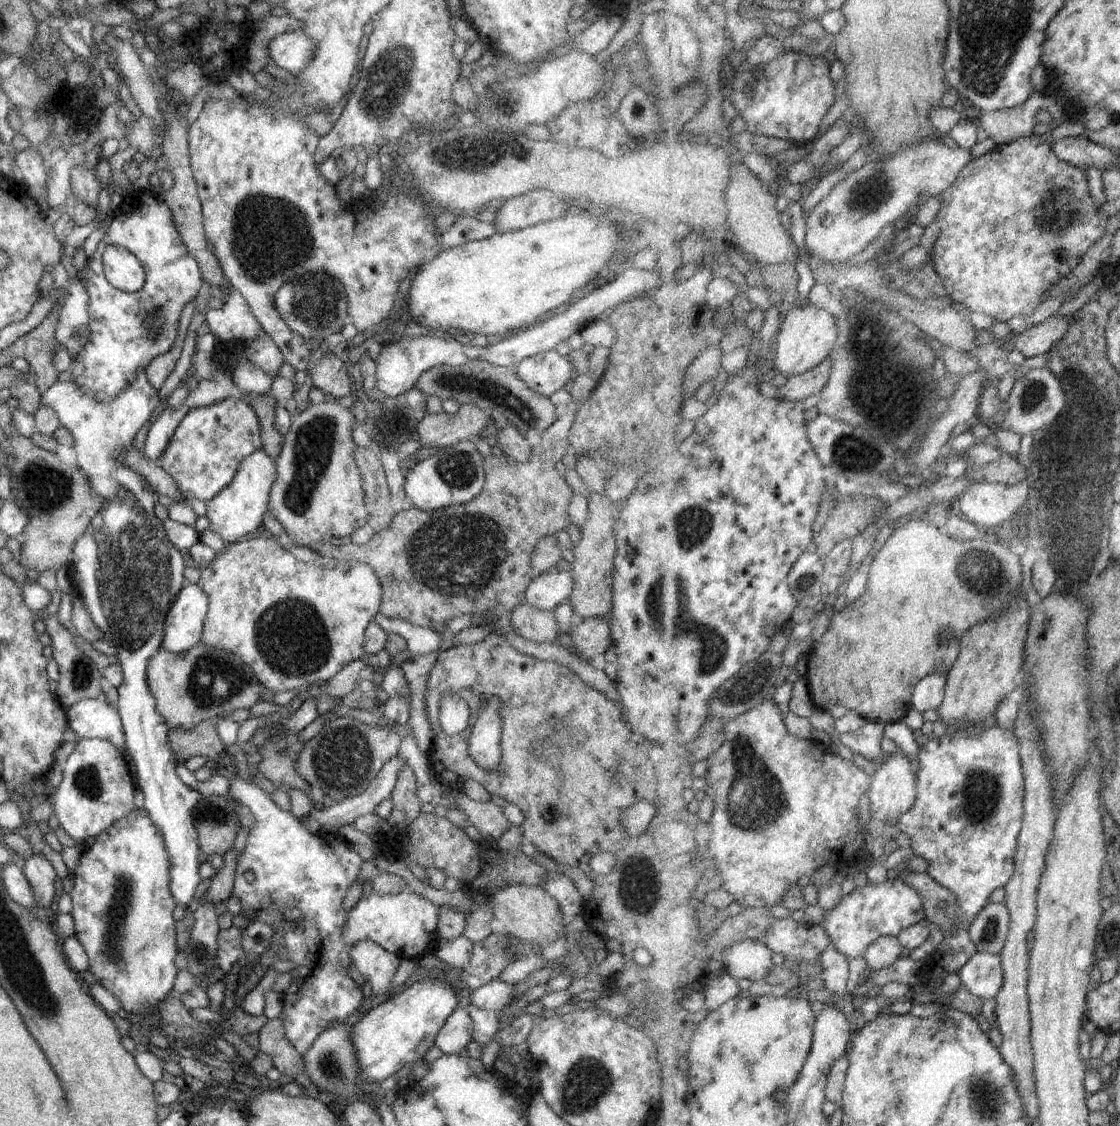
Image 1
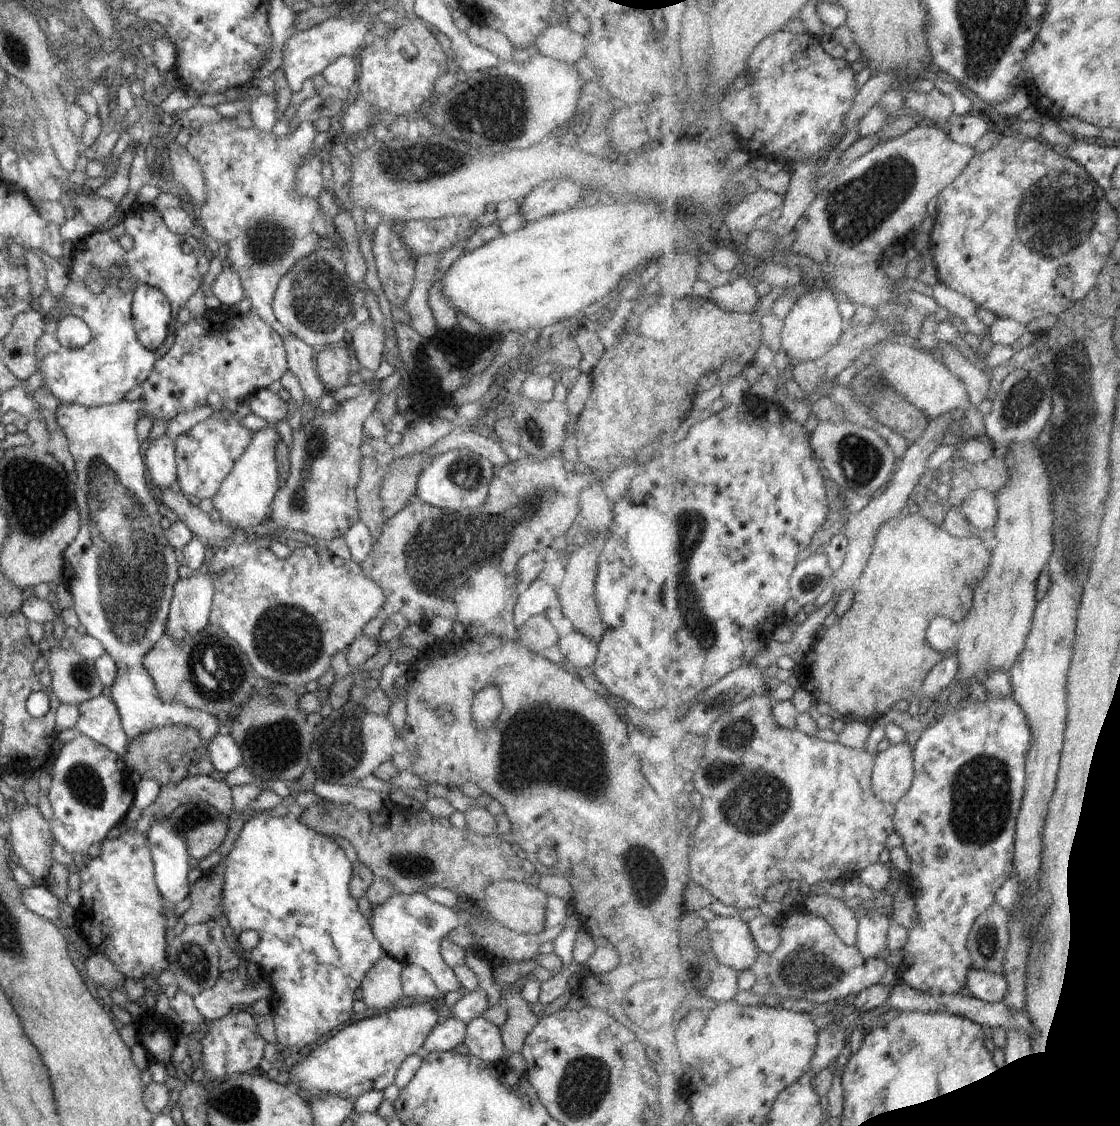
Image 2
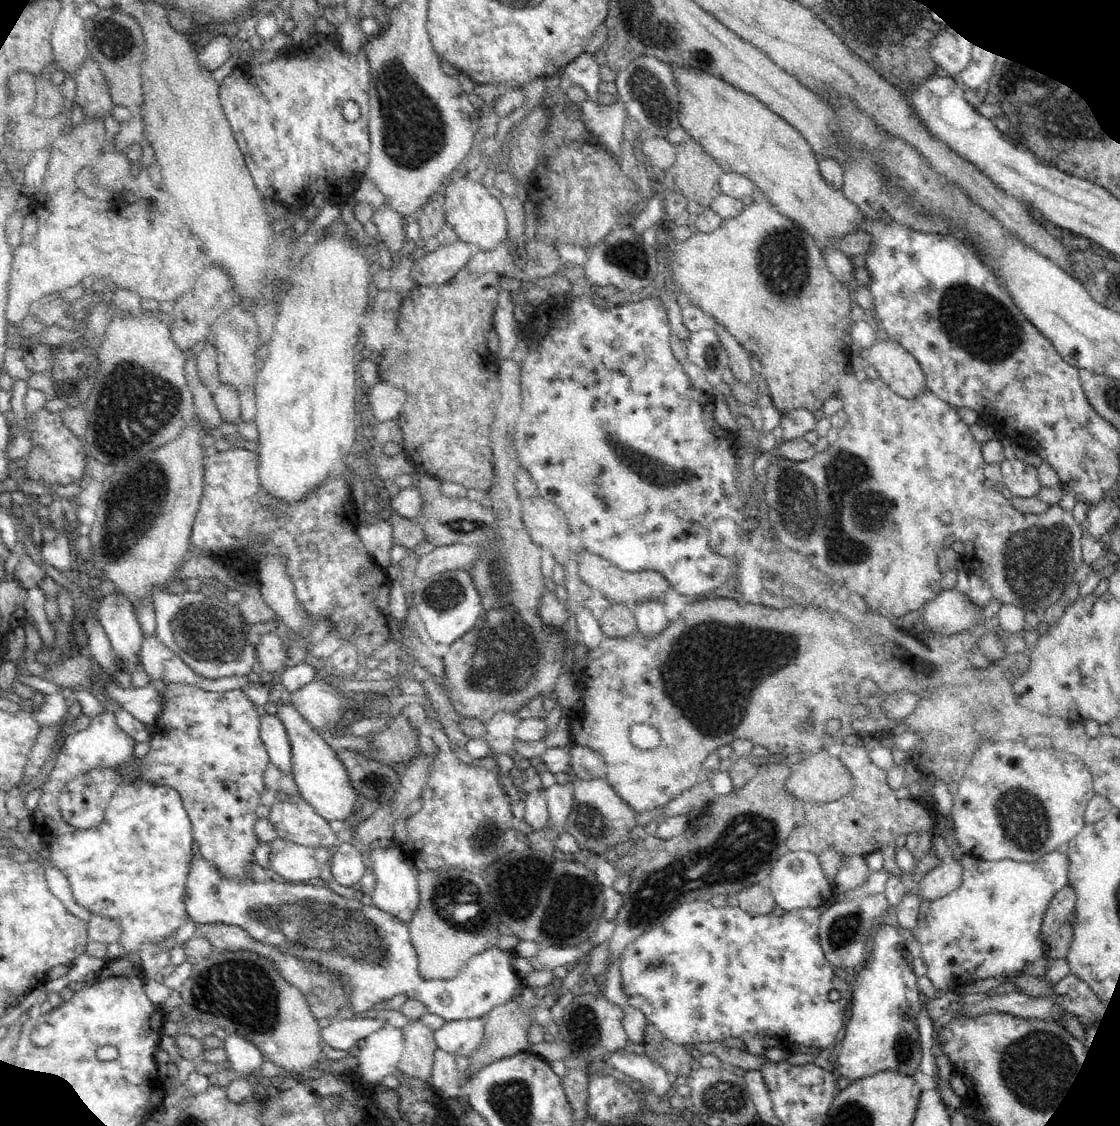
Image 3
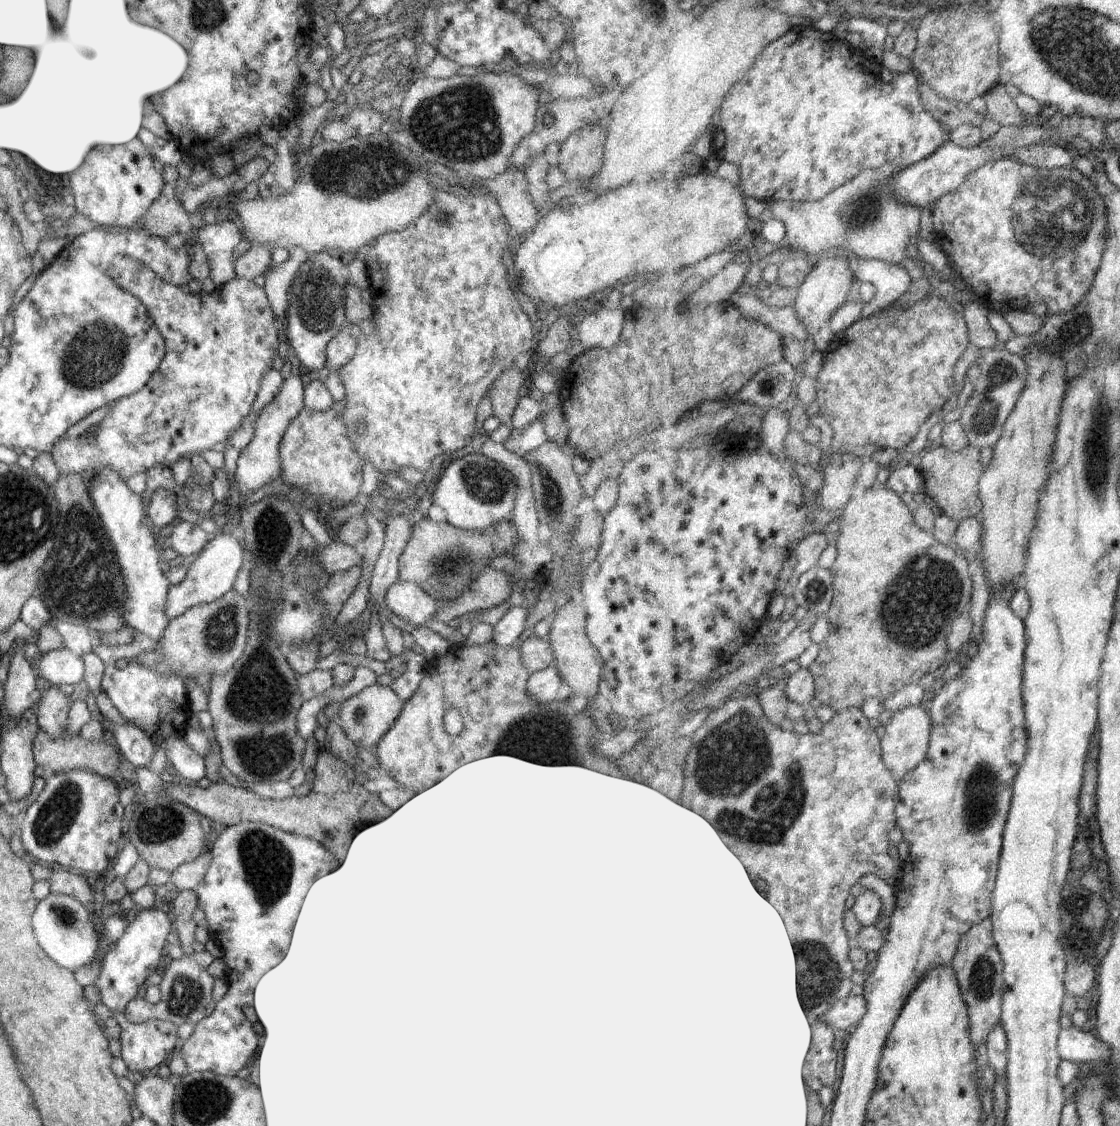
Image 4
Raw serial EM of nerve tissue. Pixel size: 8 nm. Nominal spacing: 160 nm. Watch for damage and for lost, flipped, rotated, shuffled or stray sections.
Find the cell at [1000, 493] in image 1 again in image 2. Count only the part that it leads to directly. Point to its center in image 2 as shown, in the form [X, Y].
[981, 510]

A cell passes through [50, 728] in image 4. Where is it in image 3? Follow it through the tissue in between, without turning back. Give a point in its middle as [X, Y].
[416, 1061]

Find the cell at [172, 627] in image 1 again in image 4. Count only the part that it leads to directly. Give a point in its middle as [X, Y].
[213, 574]

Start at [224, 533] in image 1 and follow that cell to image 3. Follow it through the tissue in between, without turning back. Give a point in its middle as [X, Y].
[324, 785]

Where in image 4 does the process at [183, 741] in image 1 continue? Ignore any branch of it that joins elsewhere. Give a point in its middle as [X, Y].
[76, 754]

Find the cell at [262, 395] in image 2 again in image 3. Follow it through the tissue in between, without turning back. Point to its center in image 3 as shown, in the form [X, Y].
[271, 731]

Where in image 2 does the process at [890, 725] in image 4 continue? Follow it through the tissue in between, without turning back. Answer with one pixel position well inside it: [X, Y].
[895, 772]

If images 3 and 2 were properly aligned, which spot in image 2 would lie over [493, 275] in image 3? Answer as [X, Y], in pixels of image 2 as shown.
[773, 358]

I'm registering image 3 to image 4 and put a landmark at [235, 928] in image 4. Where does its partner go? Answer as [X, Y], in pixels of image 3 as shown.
[707, 1029]

